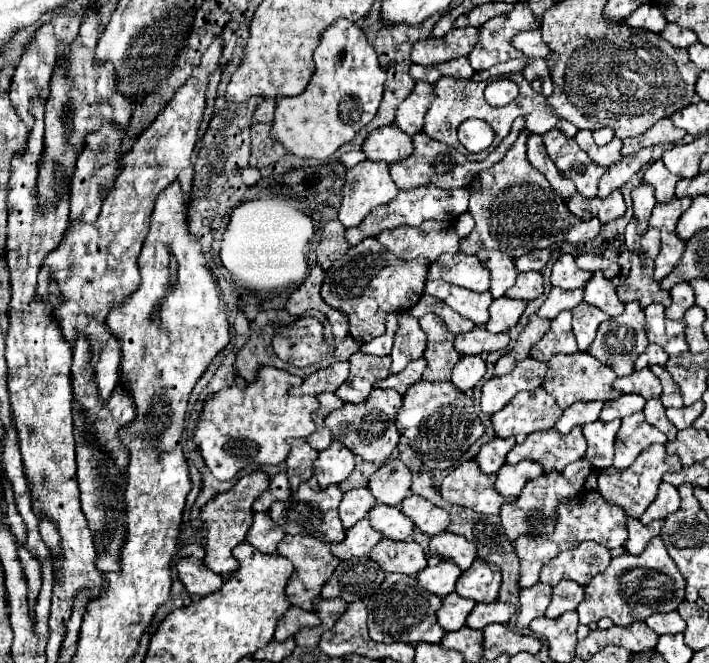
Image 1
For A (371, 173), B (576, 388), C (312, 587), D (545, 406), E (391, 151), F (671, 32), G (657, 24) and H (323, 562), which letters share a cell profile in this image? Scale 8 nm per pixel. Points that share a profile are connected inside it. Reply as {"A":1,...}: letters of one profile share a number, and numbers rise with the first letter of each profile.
{"A":1,"B":2,"C":3,"D":4,"E":5,"F":6,"G":7,"H":3}

